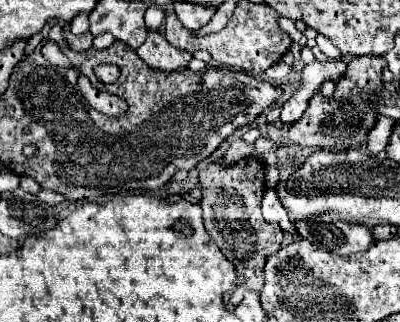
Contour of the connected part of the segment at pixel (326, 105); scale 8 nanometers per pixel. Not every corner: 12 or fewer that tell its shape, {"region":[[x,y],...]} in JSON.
{"region":[[383,58],[347,64],[289,126],[297,146],[361,150],[381,106]]}

